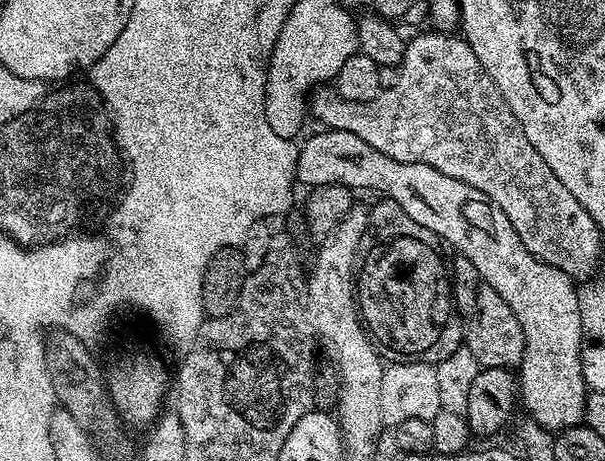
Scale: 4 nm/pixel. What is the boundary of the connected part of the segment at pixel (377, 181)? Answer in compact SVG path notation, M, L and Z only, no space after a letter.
M339 129L319 130L304 144L301 143L297 158L295 177L308 188L340 184L353 191L374 190L400 205L418 226L428 228L435 237L445 240L453 247L455 253L467 256L475 265L479 279L494 292L499 293L524 329L525 352L518 367L519 395L531 418L540 426L561 431L579 425L585 419L586 395L588 387L583 378L582 336L583 320L580 317L579 289L575 279L566 272L561 272L554 265L544 264L532 256L524 242L516 233L516 228L508 216L496 208L494 202L488 201L483 193L452 176L444 176L428 164L399 162L390 156L384 156L376 148L369 147L360 136Z

